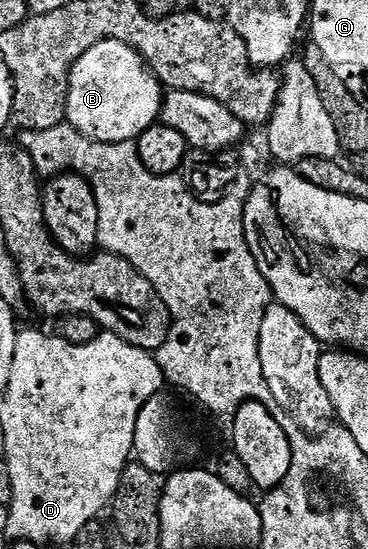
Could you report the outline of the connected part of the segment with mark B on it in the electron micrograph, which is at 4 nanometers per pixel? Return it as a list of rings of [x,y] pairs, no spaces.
[[[102,40],[102,44],[94,44],[86,56],[79,58],[70,72],[66,121],[90,140],[133,141],[142,132],[157,125],[160,110],[164,107],[165,93],[165,87],[137,47],[118,40]]]

